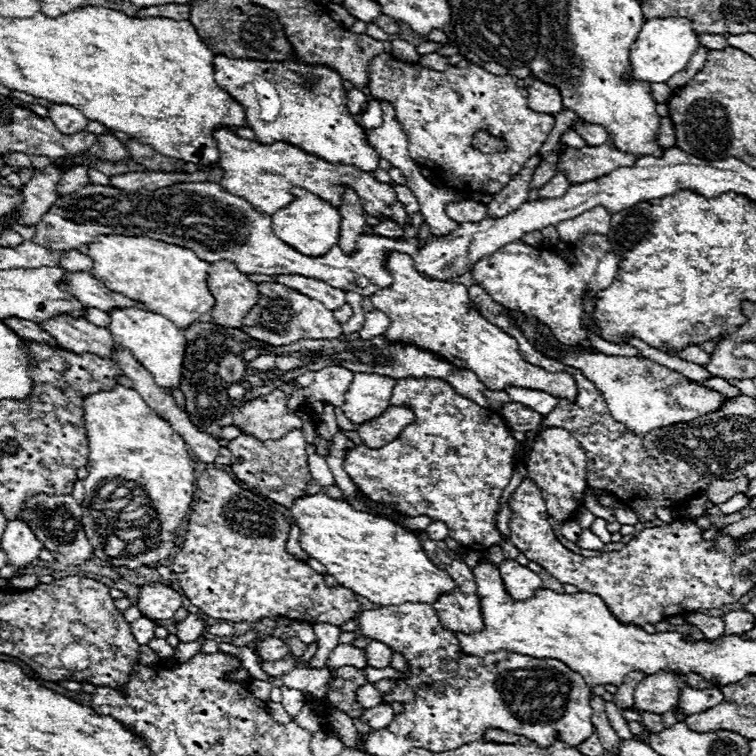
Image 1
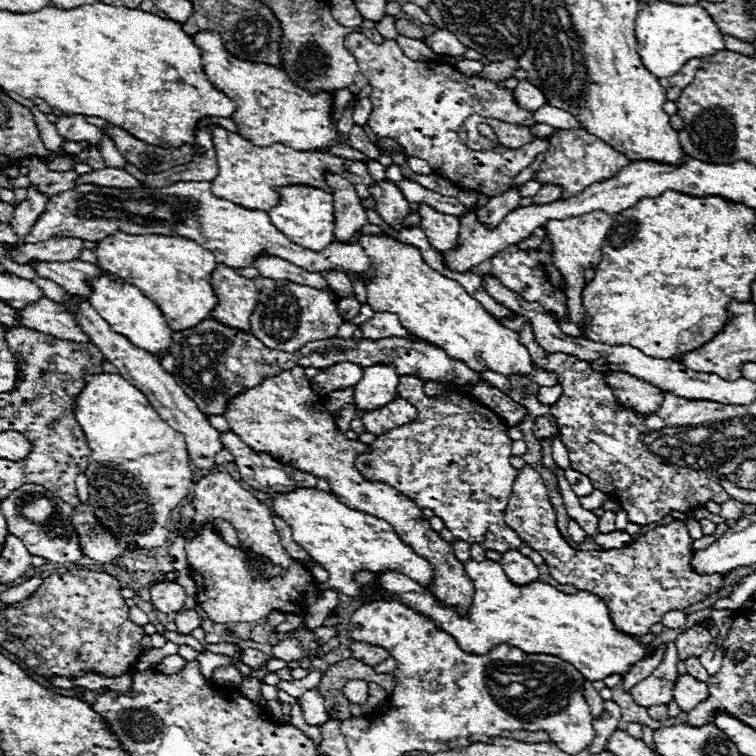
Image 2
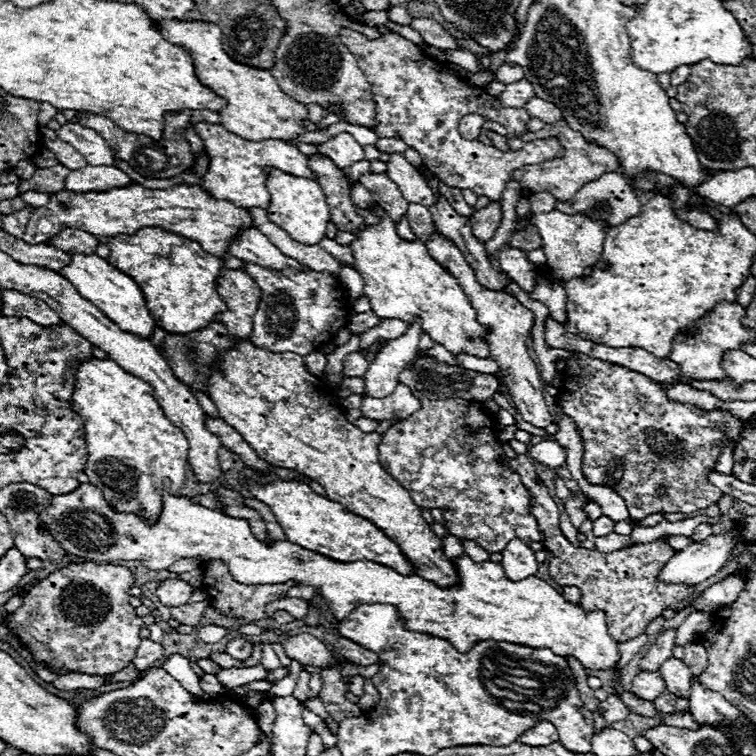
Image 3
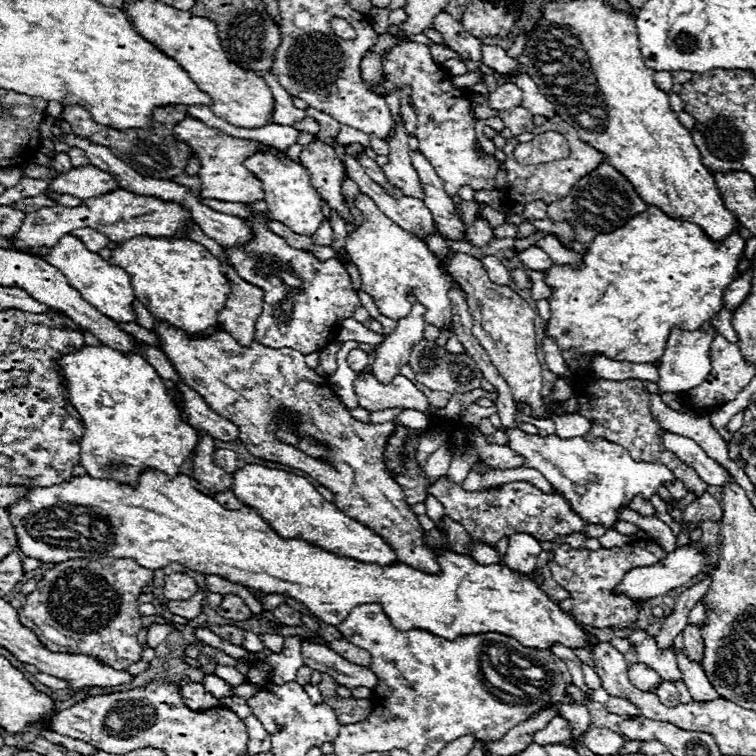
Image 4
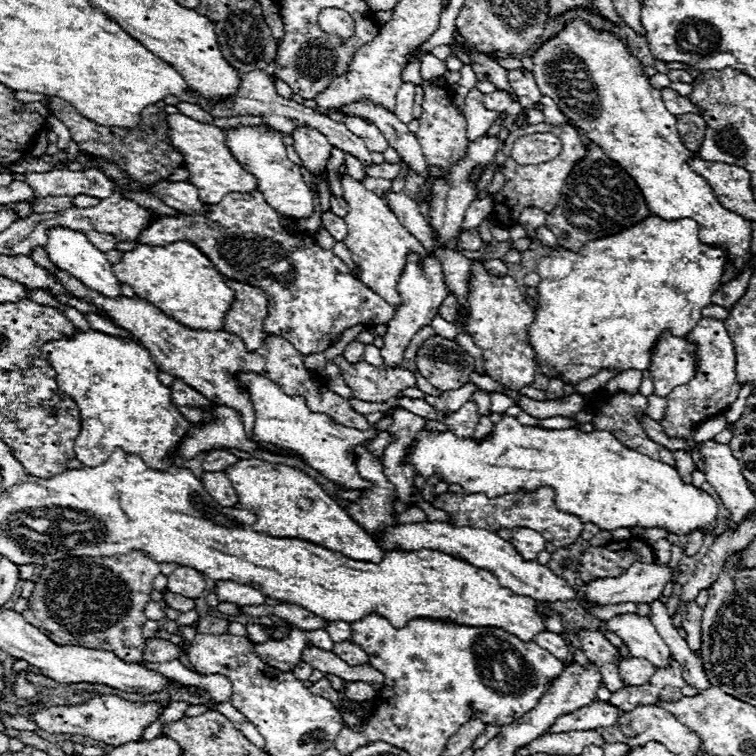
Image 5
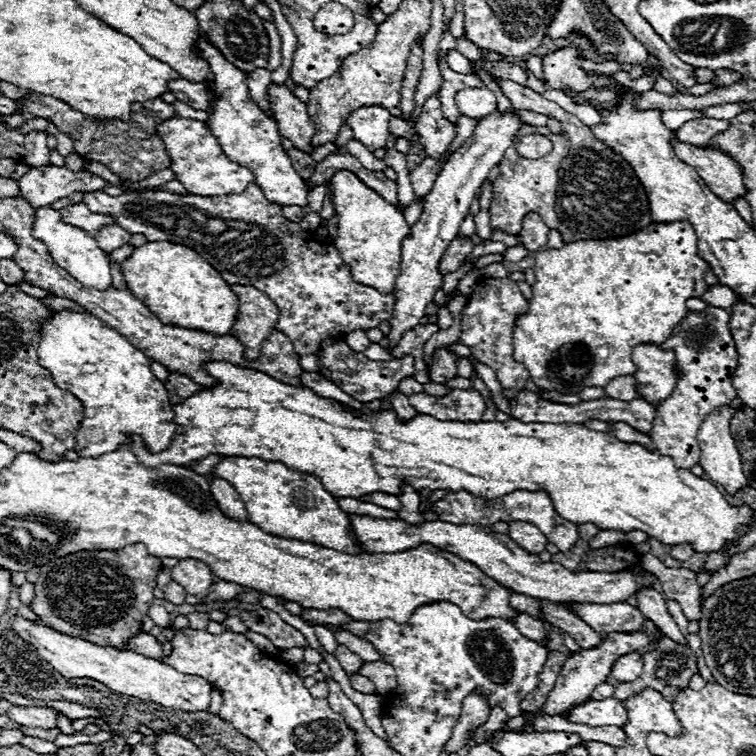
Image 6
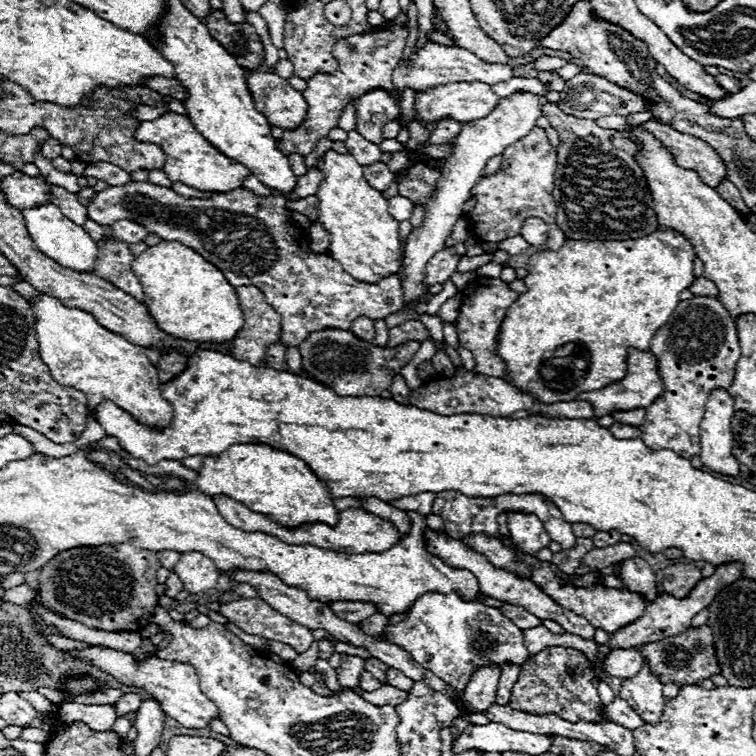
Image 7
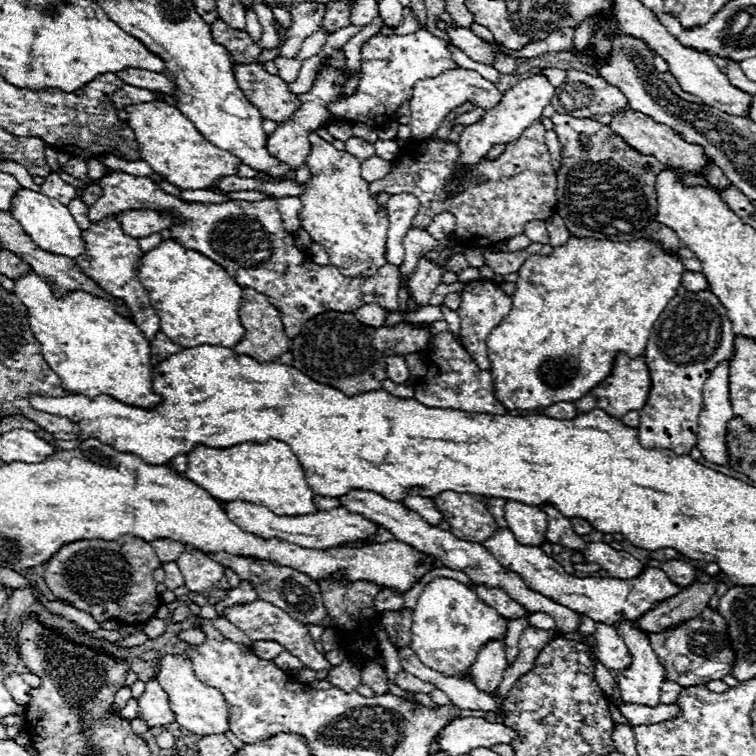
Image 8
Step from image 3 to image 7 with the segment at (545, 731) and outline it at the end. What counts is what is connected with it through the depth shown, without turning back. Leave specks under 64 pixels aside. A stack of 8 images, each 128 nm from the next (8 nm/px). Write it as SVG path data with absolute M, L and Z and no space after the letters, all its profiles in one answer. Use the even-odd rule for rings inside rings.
M616 696L610 706L604 706L604 712L606 712L610 722L622 724L624 728L630 728L630 730L640 728L644 724L644 720L636 714L636 710L626 700L622 700L620 696Z

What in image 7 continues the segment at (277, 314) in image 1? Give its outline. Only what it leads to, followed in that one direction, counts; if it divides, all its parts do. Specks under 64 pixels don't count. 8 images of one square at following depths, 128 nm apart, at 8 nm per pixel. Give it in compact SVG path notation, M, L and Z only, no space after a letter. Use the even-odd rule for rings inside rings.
M130 182L126 186L110 186L98 192L88 206L88 218L100 226L110 226L116 220L128 218L144 228L150 228L152 234L158 234L162 240L178 240L194 248L200 256L206 256L216 268L222 268L226 280L234 286L252 284L260 288L266 302L274 306L282 316L280 338L286 346L298 346L306 336L318 328L350 328L352 320L358 316L370 316L374 320L386 318L402 310L402 286L398 274L390 274L376 284L366 284L350 278L336 260L328 254L314 254L308 248L306 234L302 228L296 228L286 218L286 200L280 196L254 196L244 188L226 194L214 194L212 198L184 198L170 188L162 188L150 182Z

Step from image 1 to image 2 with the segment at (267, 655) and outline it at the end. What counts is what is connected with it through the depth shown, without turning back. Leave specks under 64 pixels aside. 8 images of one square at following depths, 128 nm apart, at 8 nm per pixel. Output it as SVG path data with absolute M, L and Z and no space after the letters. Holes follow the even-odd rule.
M290 638L290 640L282 640L276 646L272 646L272 656L284 662L292 662L292 660L302 660L304 656L308 656L308 652L304 650L300 640Z

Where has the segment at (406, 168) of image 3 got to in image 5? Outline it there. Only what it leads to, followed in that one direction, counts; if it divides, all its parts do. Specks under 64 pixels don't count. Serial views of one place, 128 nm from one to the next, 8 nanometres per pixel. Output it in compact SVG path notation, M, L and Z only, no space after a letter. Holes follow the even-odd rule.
M404 82L398 88L398 94L396 94L396 110L394 110L394 114L402 122L408 124L414 118L412 116L412 106L414 106L414 84L412 82ZM383 162L381 164L372 164L364 168L364 172L372 178L388 178L388 180L394 180L400 172L400 164L389 164Z

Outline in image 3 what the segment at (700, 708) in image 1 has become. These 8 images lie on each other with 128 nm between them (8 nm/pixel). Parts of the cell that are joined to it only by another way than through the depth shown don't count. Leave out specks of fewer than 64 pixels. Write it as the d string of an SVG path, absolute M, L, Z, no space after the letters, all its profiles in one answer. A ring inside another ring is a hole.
M672 656L658 668L658 672L666 680L668 692L674 692L676 696L684 696L684 698L690 696L690 676L692 676L692 672L682 660Z

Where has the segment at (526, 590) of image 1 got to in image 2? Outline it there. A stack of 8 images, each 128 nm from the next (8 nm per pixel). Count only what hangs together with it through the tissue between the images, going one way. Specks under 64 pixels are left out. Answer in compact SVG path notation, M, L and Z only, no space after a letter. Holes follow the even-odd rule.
M508 550L502 554L502 560L500 560L506 576L514 582L514 584L530 584L534 580L538 580L538 568L536 564L520 554L518 550Z

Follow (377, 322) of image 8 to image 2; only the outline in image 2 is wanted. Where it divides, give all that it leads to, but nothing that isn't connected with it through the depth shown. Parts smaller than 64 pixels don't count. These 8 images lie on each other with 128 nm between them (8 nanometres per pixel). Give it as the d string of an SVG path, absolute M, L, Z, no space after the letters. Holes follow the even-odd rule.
M338 362L332 368L320 372L312 378L312 386L320 396L326 396L332 390L342 390L346 386L354 386L362 378L362 368L354 362Z

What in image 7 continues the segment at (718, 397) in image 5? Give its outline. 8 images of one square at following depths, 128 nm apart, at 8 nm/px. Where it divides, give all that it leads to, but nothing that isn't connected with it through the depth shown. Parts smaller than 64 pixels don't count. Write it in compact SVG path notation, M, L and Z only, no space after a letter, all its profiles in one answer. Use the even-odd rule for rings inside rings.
M714 296L680 300L668 322L650 340L650 352L658 360L664 392L646 408L640 438L648 448L670 448L678 456L692 458L700 452L698 426L710 392L714 388L728 388L734 378L734 366L740 358L736 322Z

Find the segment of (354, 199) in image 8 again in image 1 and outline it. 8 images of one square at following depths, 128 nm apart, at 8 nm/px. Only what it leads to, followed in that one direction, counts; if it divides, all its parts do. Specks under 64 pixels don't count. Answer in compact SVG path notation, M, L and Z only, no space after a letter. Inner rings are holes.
M398 252L388 254L386 270L394 278L392 286L370 296L372 306L390 316L390 330L386 330L384 336L426 348L458 368L470 368L484 384L488 384L488 388L504 390L506 386L518 386L528 390L544 390L552 396L574 400L574 378L570 374L548 372L526 362L520 356L518 342L474 308L466 286L426 278L414 268L414 260L410 256Z

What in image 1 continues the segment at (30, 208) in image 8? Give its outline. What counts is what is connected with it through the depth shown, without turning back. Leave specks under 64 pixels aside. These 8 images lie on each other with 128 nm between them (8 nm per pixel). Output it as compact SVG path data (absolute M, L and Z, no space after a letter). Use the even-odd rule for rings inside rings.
M136 306L110 310L108 318L110 318L108 330L112 332L112 338L118 344L126 344L126 348L134 350L134 356L138 356L138 360L142 360L142 364L146 364L146 368L154 372L156 376L154 380L158 380L162 388L174 390L180 384L180 376L182 376L182 356L184 356L184 346L186 346L186 338L182 336L182 330L176 328L162 314L140 310Z

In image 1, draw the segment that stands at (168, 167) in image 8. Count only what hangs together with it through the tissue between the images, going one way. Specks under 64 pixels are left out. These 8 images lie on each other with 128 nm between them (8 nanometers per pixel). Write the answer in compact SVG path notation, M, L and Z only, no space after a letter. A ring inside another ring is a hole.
M226 128L216 130L214 140L216 140L218 154L220 154L216 166L222 168L222 172L224 172L220 186L230 194L248 200L256 210L262 210L264 214L274 214L278 208L284 208L286 204L290 204L292 202L292 194L290 194L292 186L310 190L312 194L320 196L322 200L334 204L334 208L338 208L338 204L342 200L344 186L350 186L358 192L362 206L366 208L368 214L374 214L378 218L390 216L400 226L406 224L408 214L404 212L402 204L396 200L392 186L374 180L370 172L364 172L364 170L350 166L350 164L340 164L340 162L332 164L324 158L312 156L312 154L308 154L292 144L286 144L286 142L276 142L276 144L268 144L268 146L254 142L254 140L250 142L250 140L236 136L234 132L230 132Z

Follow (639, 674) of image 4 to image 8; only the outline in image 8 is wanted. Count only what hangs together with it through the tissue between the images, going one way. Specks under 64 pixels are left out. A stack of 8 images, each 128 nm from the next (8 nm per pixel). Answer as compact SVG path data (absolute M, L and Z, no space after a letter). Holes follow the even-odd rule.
M604 622L596 624L596 656L608 670L624 670L630 666L632 656L616 630Z

